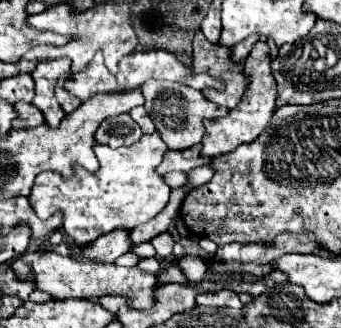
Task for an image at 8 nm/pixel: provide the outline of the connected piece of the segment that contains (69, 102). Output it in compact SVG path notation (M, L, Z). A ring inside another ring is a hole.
M60 80L58 86L56 86L56 98L58 98L58 102L60 102L60 106L62 106L62 110L64 110L66 114L74 112L74 110L80 106L80 100L74 98L74 96L70 96L70 94L62 88L62 80Z

